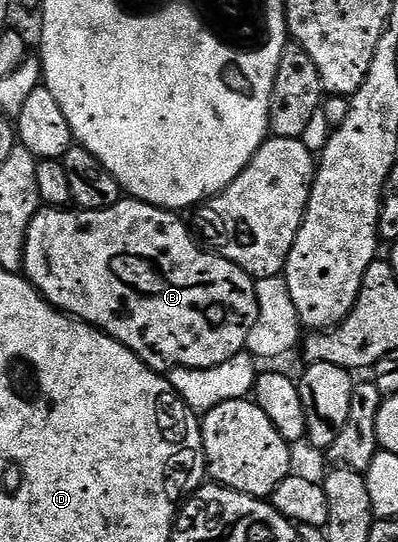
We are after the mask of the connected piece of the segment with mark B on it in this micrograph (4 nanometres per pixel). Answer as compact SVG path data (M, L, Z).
M134 198L120 199L119 203L114 204L112 208L96 212L71 211L47 206L36 212L33 222L29 222L23 251L23 272L44 300L58 308L60 312L74 316L76 320L84 320L87 324L92 324L93 327L104 332L106 336L112 336L133 354L137 354L137 358L146 362L154 372L160 374L169 374L174 368L221 366L221 362L229 362L229 358L233 358L238 352L246 349L249 330L253 330L253 322L257 322L257 310L259 309L255 280L248 272L241 270L233 261L218 251L206 252L205 249L199 248L198 242L191 237L190 230L175 217L178 215L174 211L158 208L152 204L146 204L144 200Z

